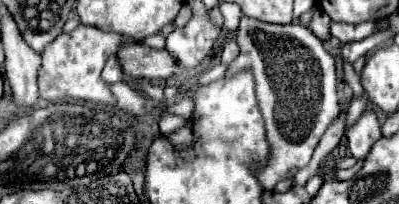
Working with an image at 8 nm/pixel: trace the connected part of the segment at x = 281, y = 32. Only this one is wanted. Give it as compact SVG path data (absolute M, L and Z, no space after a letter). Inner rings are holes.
M244 16L236 34L240 56L228 66L224 78L244 70L254 74L256 100L264 116L268 148L272 150L268 164L256 170L256 178L262 186L276 186L280 180L288 180L300 168L308 166L322 134L340 114L334 56L300 24L278 26Z

